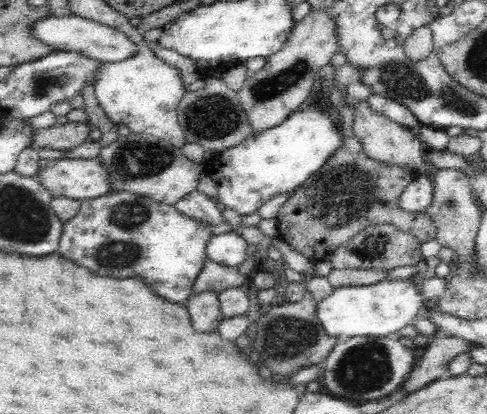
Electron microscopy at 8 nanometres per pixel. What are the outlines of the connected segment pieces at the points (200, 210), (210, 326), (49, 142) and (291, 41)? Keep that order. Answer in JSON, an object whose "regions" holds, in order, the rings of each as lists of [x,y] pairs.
{"regions":[[[[190,192],[186,197],[178,200],[174,207],[184,216],[201,221],[202,224],[209,224],[213,227],[226,223],[219,204],[202,192]]],[[[203,292],[189,296],[185,306],[191,325],[201,333],[212,333],[223,319],[218,308],[217,293]]],[[[89,122],[65,123],[33,130],[29,138],[31,149],[46,148],[50,150],[72,150],[87,138]]],[[[316,9],[290,29],[283,48],[268,56],[264,66],[247,76],[237,90],[237,97],[250,121],[251,134],[260,134],[267,128],[276,127],[298,108],[298,104],[304,102],[314,84],[318,69],[328,64],[336,54],[336,48],[336,28],[332,15],[324,9]]]]}

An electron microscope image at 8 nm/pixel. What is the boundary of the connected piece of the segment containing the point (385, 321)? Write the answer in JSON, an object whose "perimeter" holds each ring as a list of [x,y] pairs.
{"perimeter":[[[381,280],[370,286],[345,286],[335,288],[328,296],[316,301],[313,316],[316,325],[330,338],[345,340],[354,337],[387,337],[402,330],[420,316],[426,306],[426,299],[414,292],[410,282]]]}

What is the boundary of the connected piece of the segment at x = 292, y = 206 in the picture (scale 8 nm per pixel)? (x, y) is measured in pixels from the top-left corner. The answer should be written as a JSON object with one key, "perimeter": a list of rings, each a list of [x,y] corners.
{"perimeter":[[[344,135],[341,146],[281,205],[275,214],[276,237],[312,262],[326,258],[362,230],[380,224],[391,224],[402,232],[413,234],[422,243],[432,240],[436,231],[428,216],[397,207],[398,196],[415,178],[409,168],[370,160],[356,137]]]}

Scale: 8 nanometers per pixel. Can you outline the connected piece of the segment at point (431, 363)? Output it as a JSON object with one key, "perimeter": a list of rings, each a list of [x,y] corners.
{"perimeter":[[[455,336],[435,337],[427,345],[424,355],[413,366],[408,380],[403,384],[408,390],[408,394],[424,388],[426,384],[430,384],[434,379],[443,378],[447,362],[456,358],[458,354],[469,352],[471,347],[471,343]]]}

